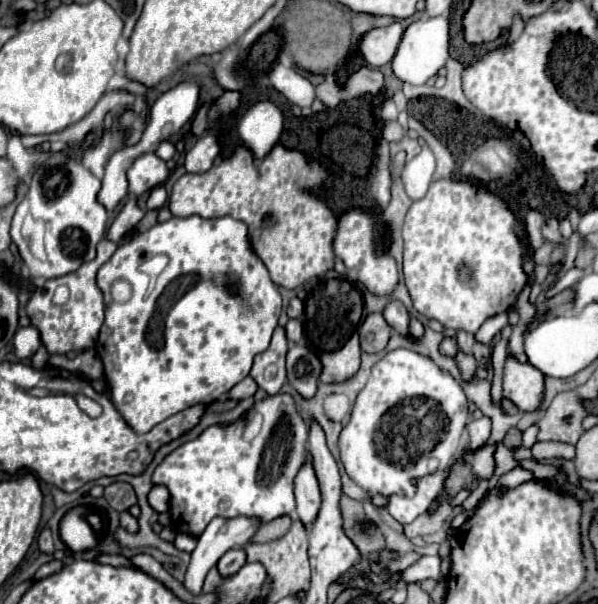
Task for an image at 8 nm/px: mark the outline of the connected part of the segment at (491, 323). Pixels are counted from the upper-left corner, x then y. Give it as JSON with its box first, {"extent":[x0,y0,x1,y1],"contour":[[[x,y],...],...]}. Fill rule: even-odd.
{"extent":[475,312,507,344],"contour":[[[503,312],[503,314],[497,314],[497,316],[491,316],[491,318],[485,320],[483,326],[477,330],[477,334],[475,334],[477,342],[481,342],[481,344],[491,344],[493,336],[495,336],[505,324],[507,324],[507,314],[505,314],[505,312]]]}

